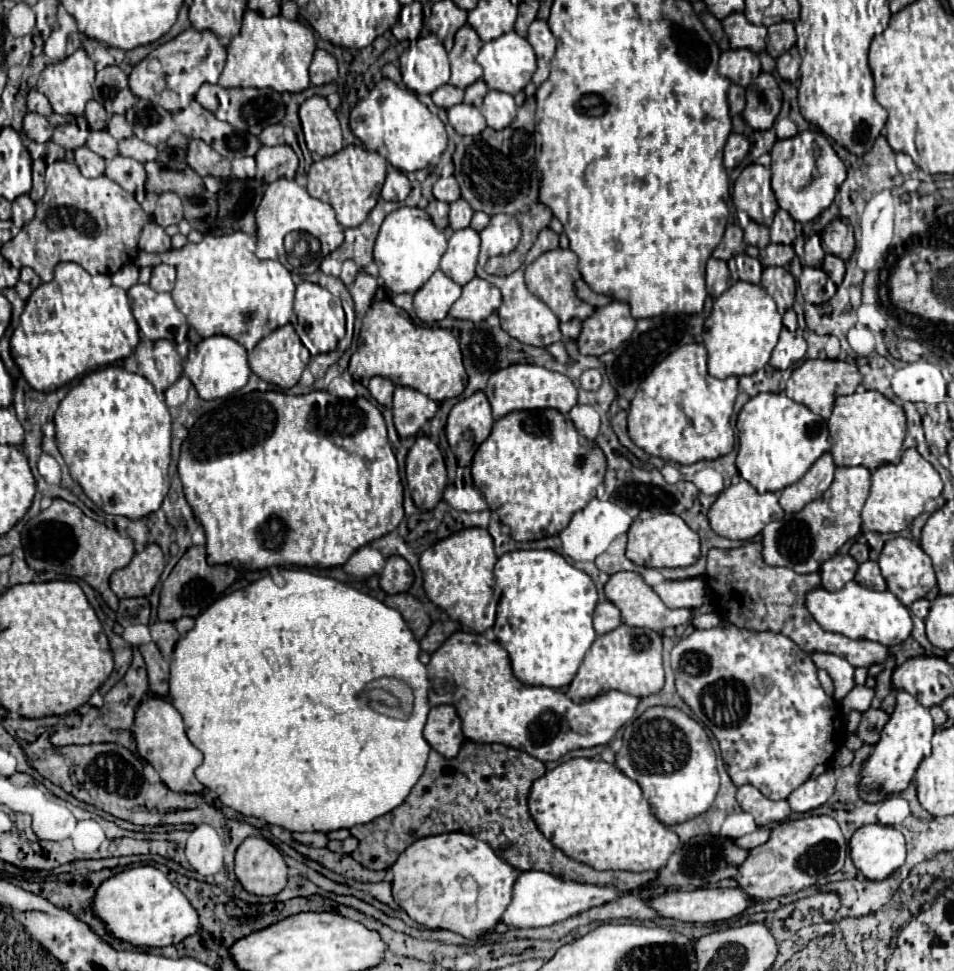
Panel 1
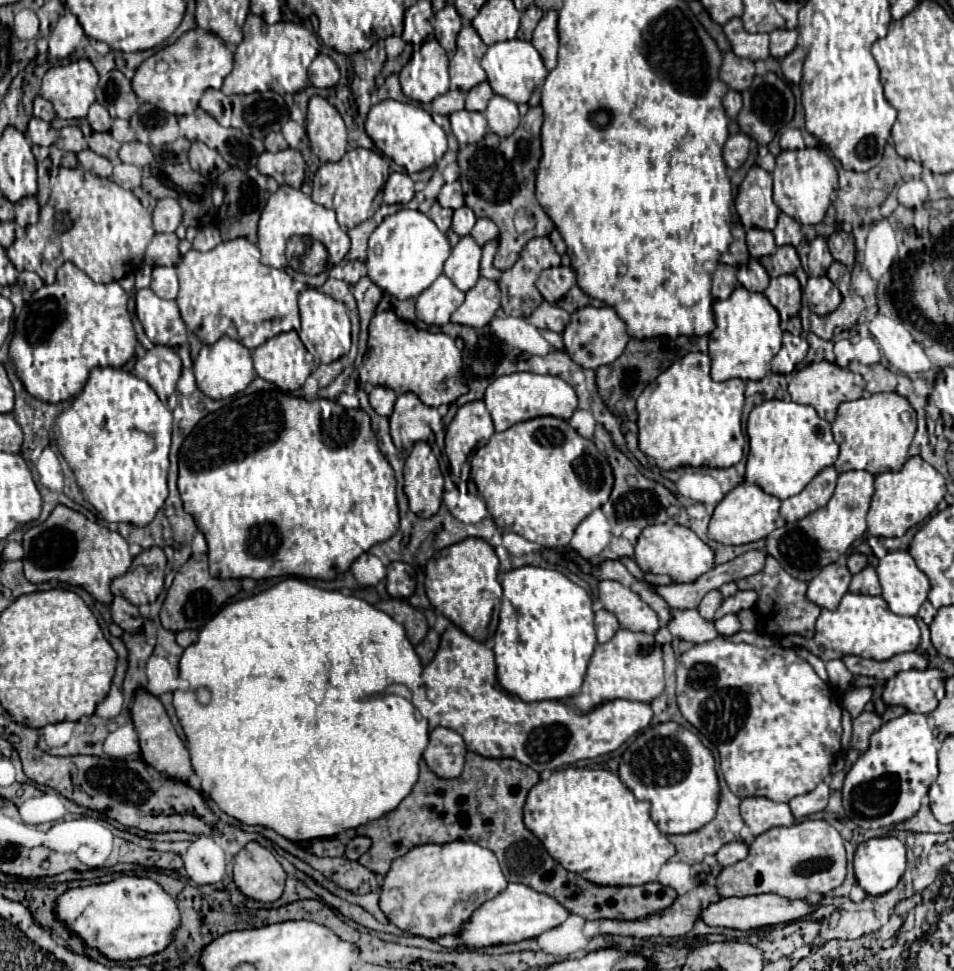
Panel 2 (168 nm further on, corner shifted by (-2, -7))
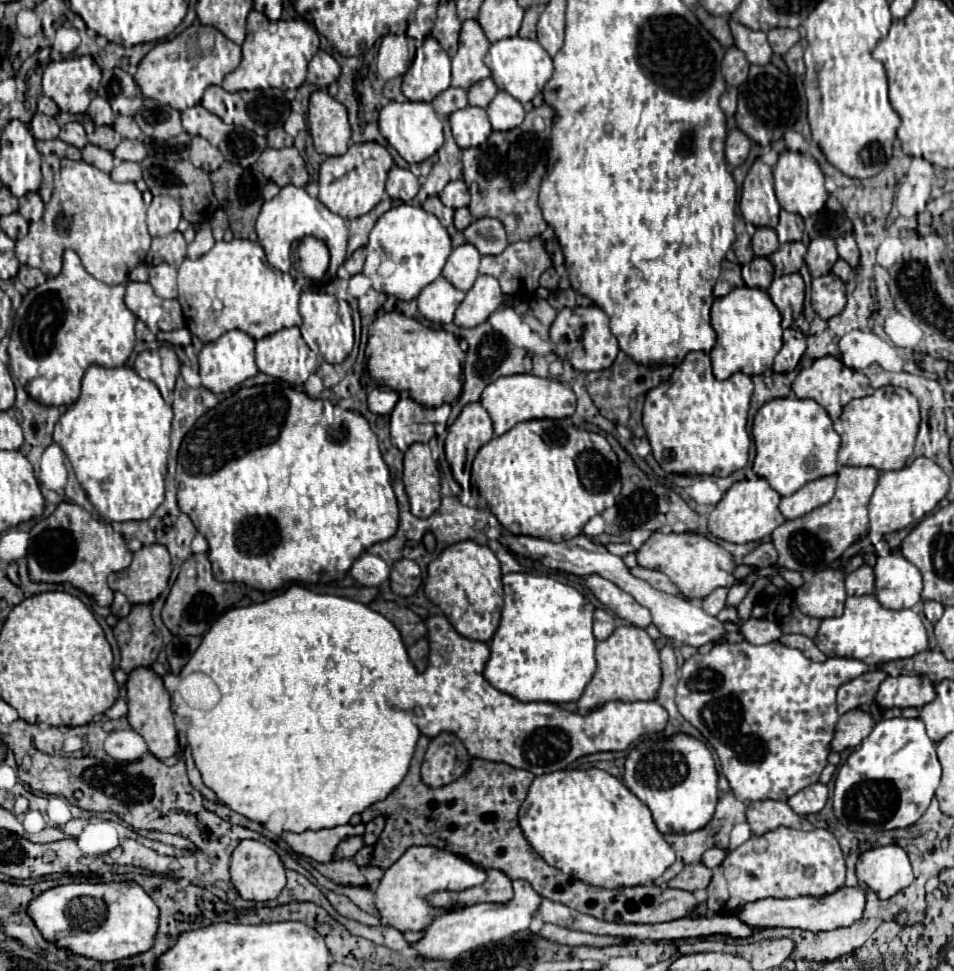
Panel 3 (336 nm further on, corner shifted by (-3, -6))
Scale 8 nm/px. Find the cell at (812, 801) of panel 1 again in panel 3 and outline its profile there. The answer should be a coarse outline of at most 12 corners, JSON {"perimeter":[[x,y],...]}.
{"perimeter":[[814,783],[788,799],[798,815],[818,813],[828,787]]}

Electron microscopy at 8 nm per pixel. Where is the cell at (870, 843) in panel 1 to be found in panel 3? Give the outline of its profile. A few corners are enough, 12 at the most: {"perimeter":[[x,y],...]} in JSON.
{"perimeter":[[900,845],[864,851],[860,885],[890,899],[914,879]]}

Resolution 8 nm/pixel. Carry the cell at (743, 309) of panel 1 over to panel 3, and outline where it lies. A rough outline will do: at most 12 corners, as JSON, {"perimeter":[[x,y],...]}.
{"perimeter":[[762,289],[714,299],[716,379],[760,375],[782,349]]}

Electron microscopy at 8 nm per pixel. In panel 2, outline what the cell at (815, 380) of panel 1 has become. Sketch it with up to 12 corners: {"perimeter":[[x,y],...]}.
{"perimeter":[[827,360],[795,372],[791,400],[827,422],[861,398],[861,374]]}

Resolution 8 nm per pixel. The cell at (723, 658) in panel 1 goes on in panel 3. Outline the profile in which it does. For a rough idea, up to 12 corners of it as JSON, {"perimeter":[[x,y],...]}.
{"perimeter":[[718,643],[676,705],[738,801],[818,783],[872,667]]}

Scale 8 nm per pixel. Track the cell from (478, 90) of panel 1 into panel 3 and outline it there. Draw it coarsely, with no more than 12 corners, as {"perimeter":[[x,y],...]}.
{"perimeter":[[492,79],[468,89],[468,105],[488,107],[498,89]]}

